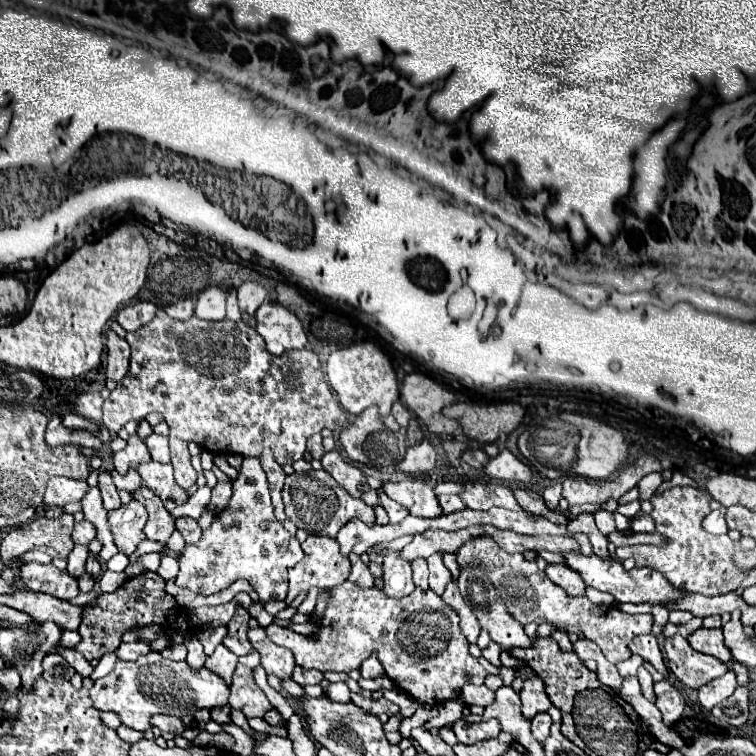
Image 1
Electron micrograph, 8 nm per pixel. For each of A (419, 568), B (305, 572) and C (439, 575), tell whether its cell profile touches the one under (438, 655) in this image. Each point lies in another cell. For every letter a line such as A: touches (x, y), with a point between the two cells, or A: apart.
A: touches (422, 589)
B: touches (335, 585)
C: touches (435, 592)

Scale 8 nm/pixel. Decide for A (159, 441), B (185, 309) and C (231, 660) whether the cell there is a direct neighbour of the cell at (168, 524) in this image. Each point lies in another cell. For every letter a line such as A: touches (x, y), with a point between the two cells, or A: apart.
A: apart
B: apart
C: apart

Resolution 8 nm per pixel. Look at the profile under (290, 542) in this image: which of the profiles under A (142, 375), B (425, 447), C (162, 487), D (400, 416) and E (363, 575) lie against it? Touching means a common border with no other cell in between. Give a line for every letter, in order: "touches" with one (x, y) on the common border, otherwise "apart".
A: touches (251, 456)
B: apart
C: apart
D: apart
E: apart

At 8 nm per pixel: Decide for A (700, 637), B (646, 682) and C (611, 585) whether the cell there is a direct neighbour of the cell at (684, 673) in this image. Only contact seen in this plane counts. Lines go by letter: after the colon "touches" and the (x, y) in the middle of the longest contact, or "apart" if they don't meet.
A: touches (706, 653)
B: apart
C: apart

